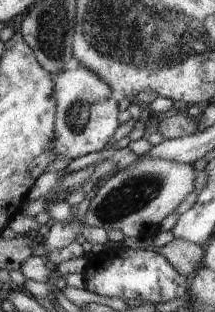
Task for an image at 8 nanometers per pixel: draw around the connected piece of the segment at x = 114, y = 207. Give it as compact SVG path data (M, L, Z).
M147 156L122 170L111 174L97 189L97 194L91 197L90 206L82 220L71 218L67 223L50 222L50 231L43 243L48 251L64 248L79 235L84 226L103 228L105 231L117 229L124 237L137 237L147 227L155 227L179 207L180 203L191 191L195 190L194 164L186 164L165 158Z

